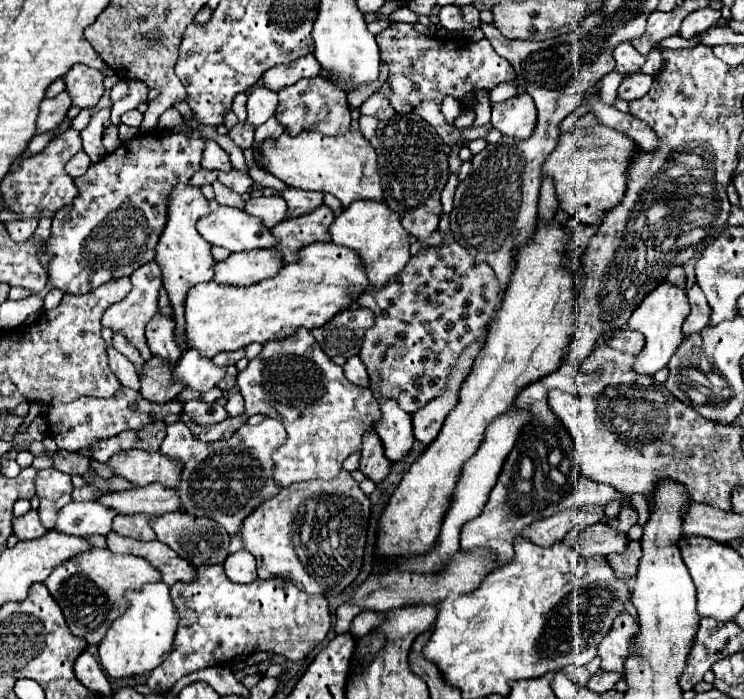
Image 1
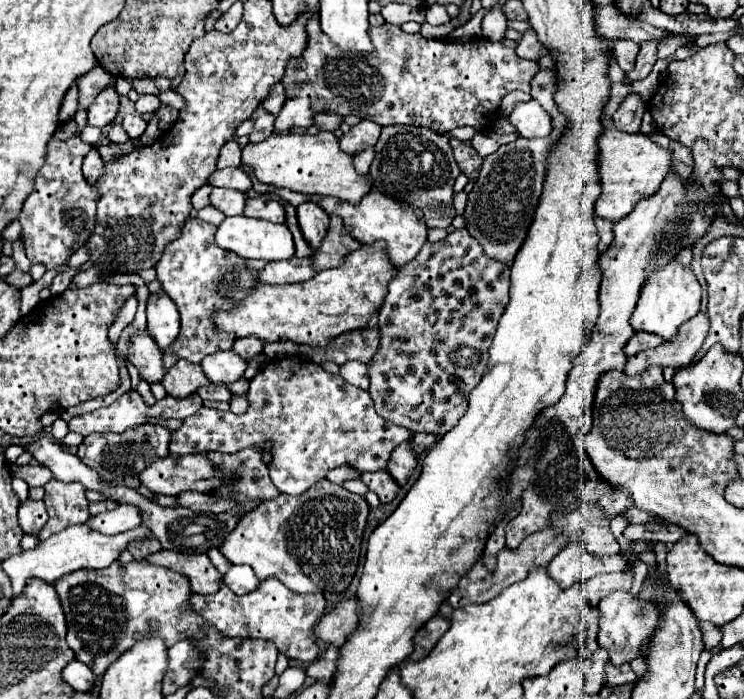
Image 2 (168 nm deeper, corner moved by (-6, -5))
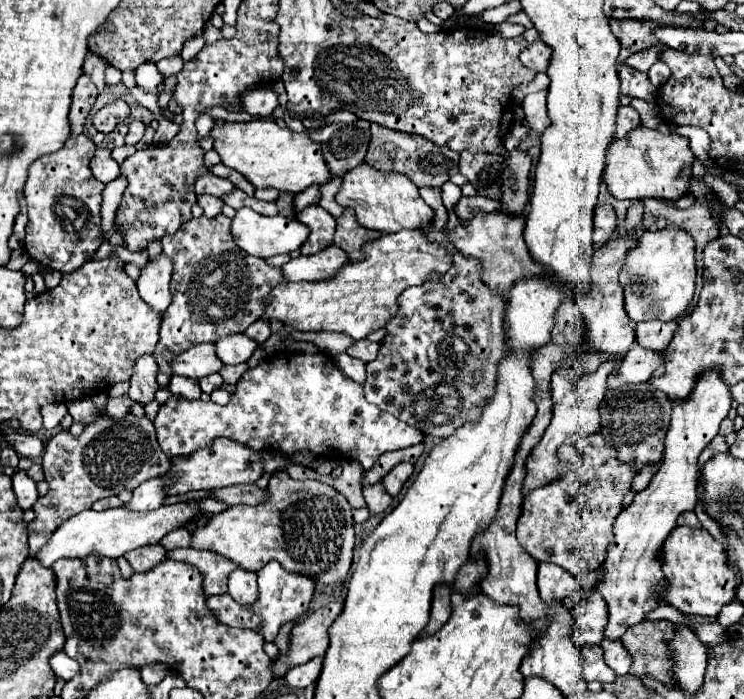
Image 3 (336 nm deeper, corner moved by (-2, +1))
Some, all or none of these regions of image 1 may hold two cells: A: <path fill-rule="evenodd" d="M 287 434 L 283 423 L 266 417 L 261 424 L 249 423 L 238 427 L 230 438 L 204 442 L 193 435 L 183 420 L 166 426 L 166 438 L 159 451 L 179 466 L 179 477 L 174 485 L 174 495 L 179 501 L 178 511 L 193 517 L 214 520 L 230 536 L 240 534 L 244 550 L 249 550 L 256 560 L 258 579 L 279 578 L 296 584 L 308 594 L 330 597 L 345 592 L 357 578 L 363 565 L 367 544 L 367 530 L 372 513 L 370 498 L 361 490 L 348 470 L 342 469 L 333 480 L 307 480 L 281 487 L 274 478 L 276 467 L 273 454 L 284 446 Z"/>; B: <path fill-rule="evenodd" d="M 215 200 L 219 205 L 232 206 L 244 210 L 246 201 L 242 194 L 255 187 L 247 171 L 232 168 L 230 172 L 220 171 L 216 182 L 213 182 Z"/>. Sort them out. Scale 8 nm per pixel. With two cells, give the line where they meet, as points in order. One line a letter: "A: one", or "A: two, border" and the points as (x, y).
A: two, border (282, 487), (274, 496), (263, 501), (243, 521), (239, 530), (240, 533)
B: two, border (217, 181), (229, 187), (241, 194)

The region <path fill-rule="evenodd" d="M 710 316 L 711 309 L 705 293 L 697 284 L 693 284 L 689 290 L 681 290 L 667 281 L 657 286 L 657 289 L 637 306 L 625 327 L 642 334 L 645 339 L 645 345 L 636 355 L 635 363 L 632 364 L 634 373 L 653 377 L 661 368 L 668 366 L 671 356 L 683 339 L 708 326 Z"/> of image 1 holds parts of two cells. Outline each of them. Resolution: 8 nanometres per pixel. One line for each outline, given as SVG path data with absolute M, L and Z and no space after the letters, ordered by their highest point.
M667 281L657 286L657 289L653 290L653 293L650 293L641 302L641 305L637 306L625 327L642 334L645 339L645 345L636 355L635 363L632 364L634 373L653 377L661 368L668 366L671 356L685 338L682 324L689 315L689 311L690 305L686 298L686 290L681 290Z
M693 284L691 289L686 290L686 298L689 301L690 311L682 324L685 337L700 332L705 326L708 326L711 316L711 309L705 293L697 284Z

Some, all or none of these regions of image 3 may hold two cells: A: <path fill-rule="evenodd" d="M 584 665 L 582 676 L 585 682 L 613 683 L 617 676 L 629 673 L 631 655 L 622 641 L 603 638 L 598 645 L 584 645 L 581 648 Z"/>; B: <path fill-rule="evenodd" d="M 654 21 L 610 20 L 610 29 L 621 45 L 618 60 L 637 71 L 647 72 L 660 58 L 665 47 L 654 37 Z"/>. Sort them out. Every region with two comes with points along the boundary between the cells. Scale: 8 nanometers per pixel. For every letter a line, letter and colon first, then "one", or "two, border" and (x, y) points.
A: two, border (600, 644), (603, 659), (618, 675)
B: two, border (659, 44), (633, 52), (621, 61)

